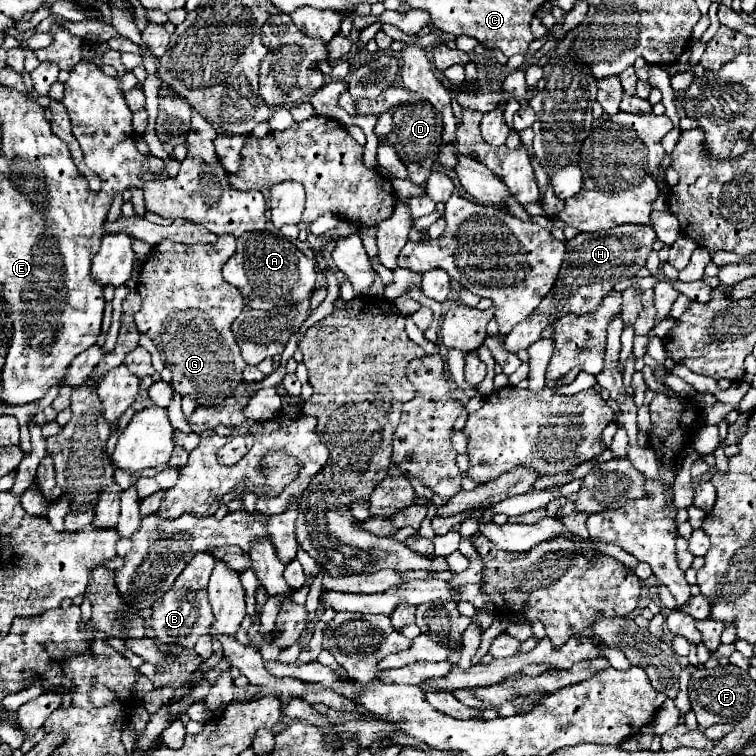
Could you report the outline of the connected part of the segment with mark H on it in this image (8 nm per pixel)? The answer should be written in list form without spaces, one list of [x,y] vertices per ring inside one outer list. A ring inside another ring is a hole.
[[[617,225],[615,229],[607,229],[603,233],[579,233],[577,237],[567,241],[567,253],[559,271],[559,277],[553,285],[553,289],[543,297],[539,307],[527,317],[527,321],[521,321],[511,329],[511,333],[505,337],[505,345],[511,353],[517,353],[519,349],[527,349],[531,343],[535,343],[541,335],[541,331],[555,323],[559,317],[567,313],[575,315],[589,315],[593,313],[603,297],[613,289],[615,283],[621,279],[631,279],[637,275],[641,267],[645,267],[647,255],[651,251],[651,245],[655,243],[657,235],[651,225]]]

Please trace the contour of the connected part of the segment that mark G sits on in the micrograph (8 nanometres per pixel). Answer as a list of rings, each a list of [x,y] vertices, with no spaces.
[[[221,235],[217,245],[183,245],[165,239],[157,245],[157,255],[153,255],[141,269],[137,281],[137,293],[143,299],[139,313],[135,313],[135,325],[141,333],[149,335],[161,353],[161,359],[167,367],[173,367],[171,387],[181,397],[195,397],[197,405],[219,405],[223,403],[235,387],[243,383],[243,369],[247,363],[243,361],[239,347],[231,333],[231,323],[237,319],[245,301],[241,299],[239,289],[229,285],[223,275],[223,263],[235,253],[235,237]]]

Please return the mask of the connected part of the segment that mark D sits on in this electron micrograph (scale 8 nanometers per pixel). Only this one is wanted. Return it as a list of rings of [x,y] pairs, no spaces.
[[[415,101],[415,103],[403,103],[399,107],[395,107],[393,111],[393,131],[379,137],[383,143],[391,145],[397,155],[401,157],[401,161],[405,163],[407,171],[409,171],[409,179],[417,185],[425,185],[431,167],[439,155],[441,149],[441,139],[443,139],[443,117],[441,113],[431,107],[431,103],[427,101]]]

